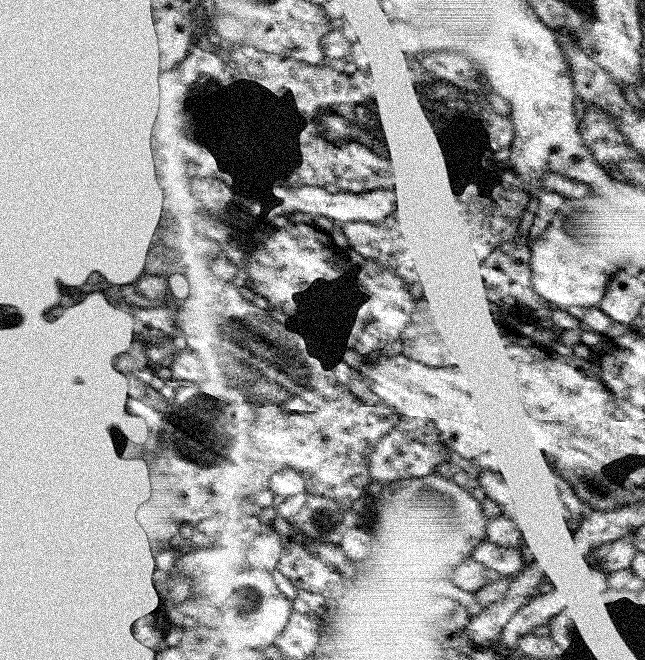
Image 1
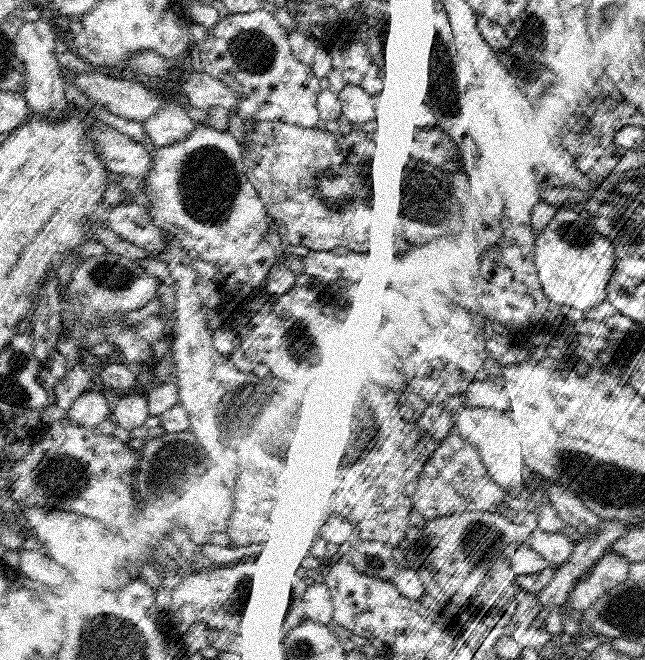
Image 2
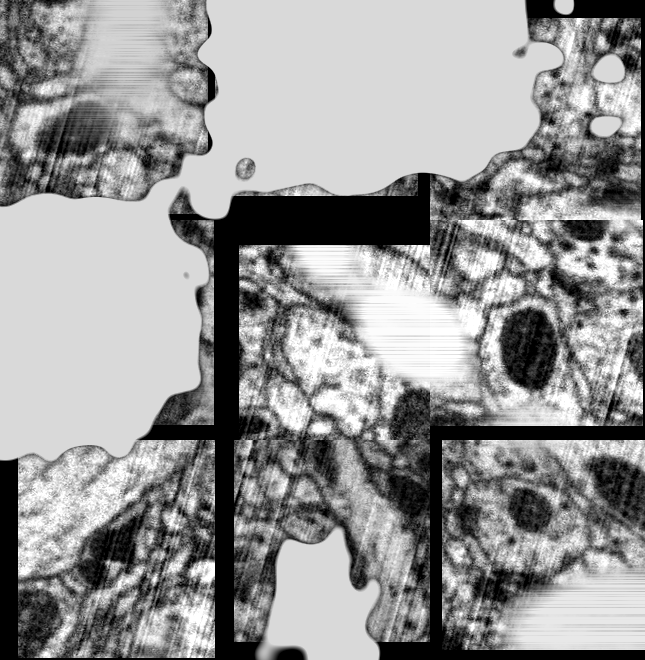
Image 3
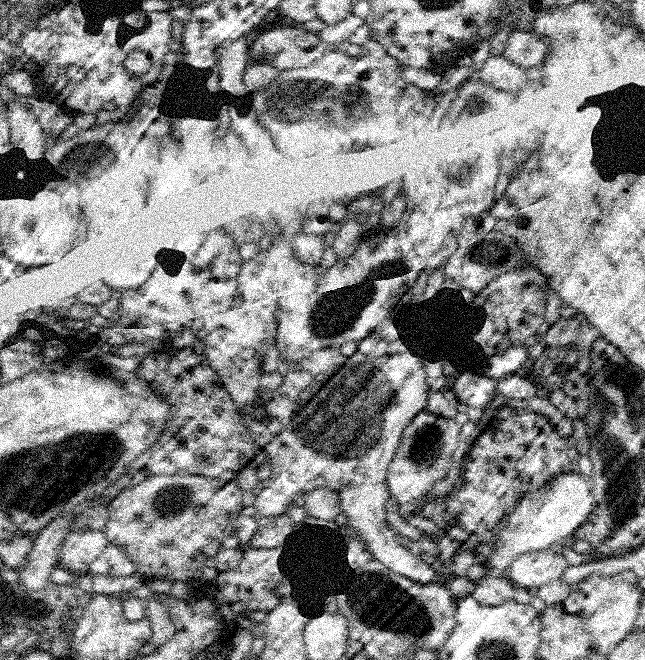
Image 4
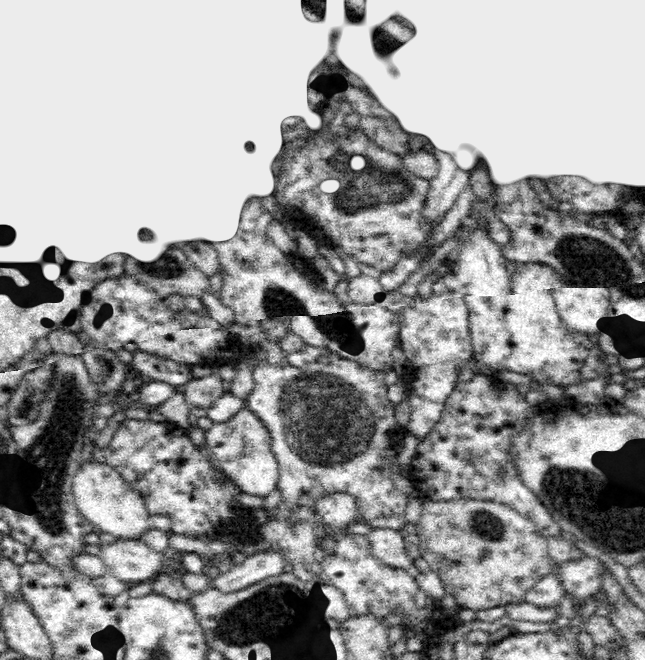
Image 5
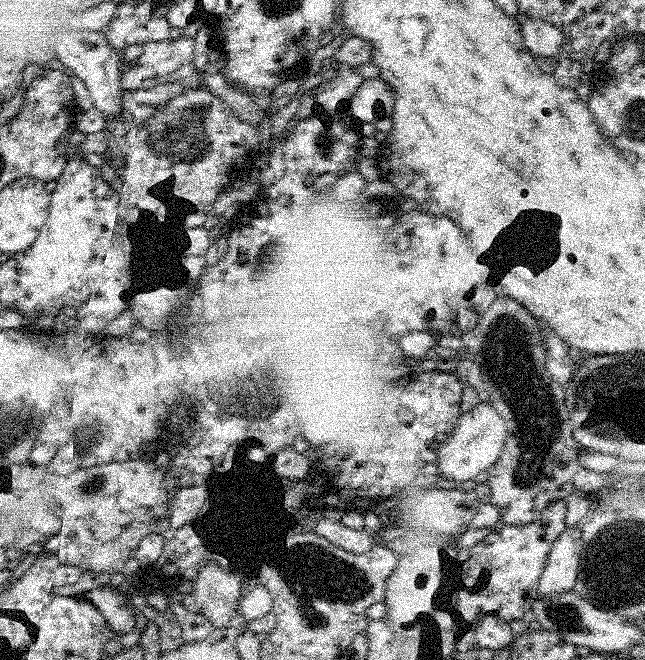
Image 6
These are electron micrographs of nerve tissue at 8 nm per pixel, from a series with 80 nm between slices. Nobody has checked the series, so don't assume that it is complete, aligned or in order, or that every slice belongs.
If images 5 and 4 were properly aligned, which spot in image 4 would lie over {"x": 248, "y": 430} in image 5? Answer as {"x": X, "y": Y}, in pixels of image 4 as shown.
{"x": 420, "y": 426}

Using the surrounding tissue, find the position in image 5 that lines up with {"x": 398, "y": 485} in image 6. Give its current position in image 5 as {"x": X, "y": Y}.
{"x": 181, "y": 532}

